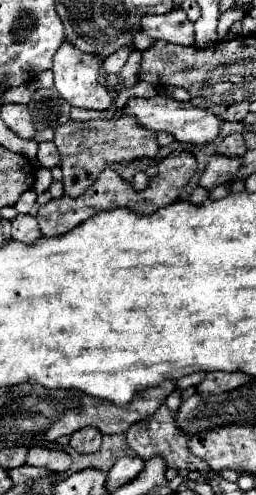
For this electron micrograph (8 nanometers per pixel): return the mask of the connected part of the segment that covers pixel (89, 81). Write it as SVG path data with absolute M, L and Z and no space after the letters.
M63 41L63 45L59 47L59 51L53 57L53 75L55 75L55 89L61 93L61 97L73 105L73 107L83 107L83 109L97 109L97 111L105 111L111 107L111 97L107 93L107 89L103 89L97 83L97 73L101 69L101 61L93 55L85 55L81 51L77 51L77 47L73 47L71 43Z

